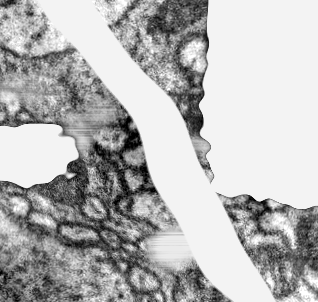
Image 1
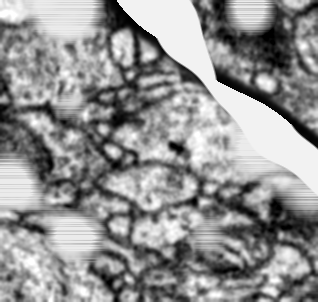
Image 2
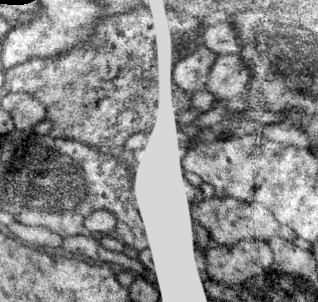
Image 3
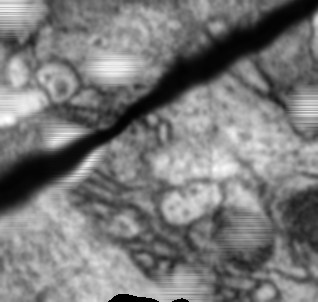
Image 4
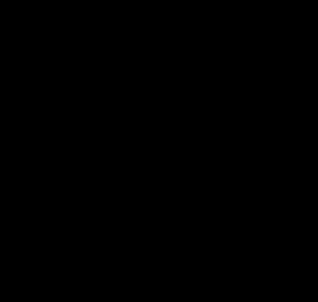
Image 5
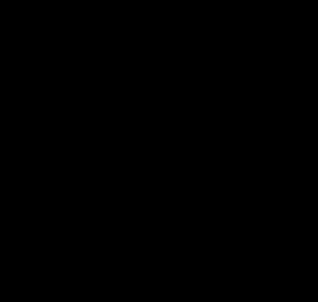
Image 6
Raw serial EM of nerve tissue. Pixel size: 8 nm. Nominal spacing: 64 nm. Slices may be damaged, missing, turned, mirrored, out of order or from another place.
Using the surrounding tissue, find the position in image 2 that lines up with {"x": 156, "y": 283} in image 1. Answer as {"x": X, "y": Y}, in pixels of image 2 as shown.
{"x": 128, "y": 267}

